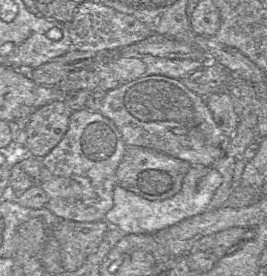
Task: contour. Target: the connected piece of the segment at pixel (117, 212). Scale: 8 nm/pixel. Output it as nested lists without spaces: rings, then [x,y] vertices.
[[[191,165],[183,179],[181,190],[165,200],[148,200],[116,185],[113,191],[113,207],[105,215],[104,220],[110,226],[118,227],[125,234],[156,233],[186,218],[207,211],[221,183],[222,176],[214,167]]]

